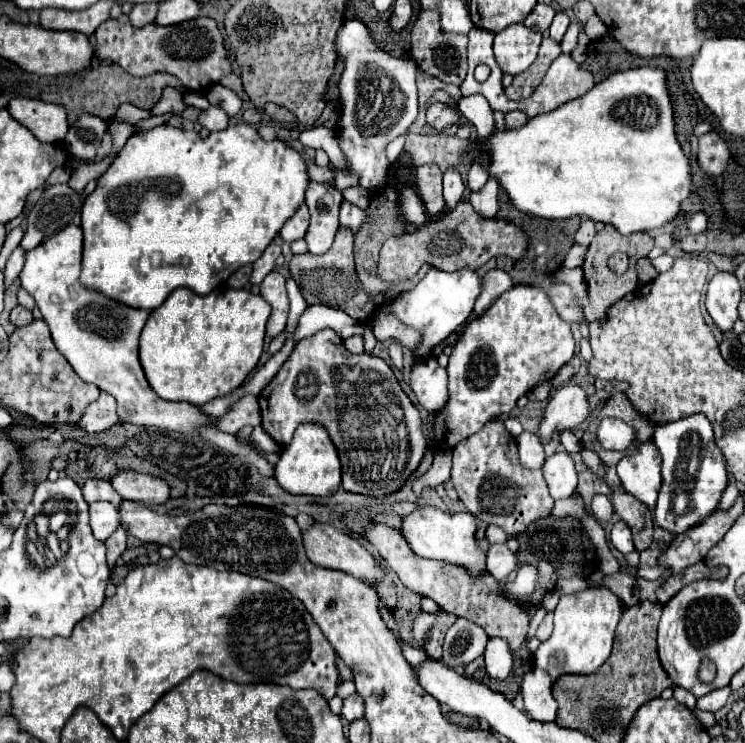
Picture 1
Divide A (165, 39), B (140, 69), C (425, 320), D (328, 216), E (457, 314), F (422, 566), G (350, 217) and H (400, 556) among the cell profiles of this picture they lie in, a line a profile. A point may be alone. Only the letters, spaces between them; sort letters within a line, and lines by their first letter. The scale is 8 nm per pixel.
A B
C E
D
F H
G

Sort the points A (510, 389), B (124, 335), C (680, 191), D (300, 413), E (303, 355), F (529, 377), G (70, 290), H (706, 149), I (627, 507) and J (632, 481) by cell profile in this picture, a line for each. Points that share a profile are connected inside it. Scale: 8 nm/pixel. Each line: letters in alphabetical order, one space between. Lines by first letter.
A F
B G
C
D E
H
I
J

